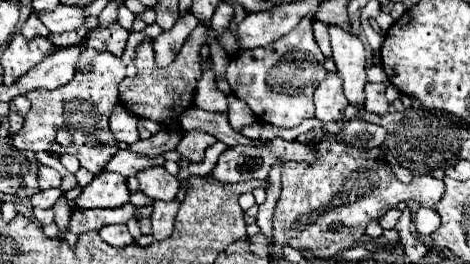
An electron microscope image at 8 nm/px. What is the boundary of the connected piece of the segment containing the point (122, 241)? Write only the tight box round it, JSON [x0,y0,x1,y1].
[99,225,135,247]

